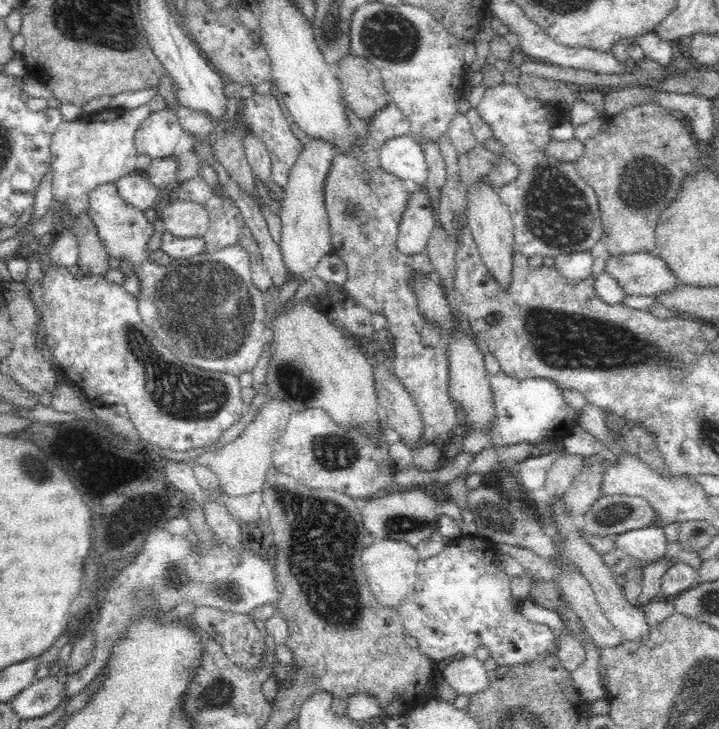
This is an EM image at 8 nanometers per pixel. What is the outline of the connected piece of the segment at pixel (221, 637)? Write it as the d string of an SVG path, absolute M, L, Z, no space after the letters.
M200 606L196 607L192 618L195 625L223 646L224 653L230 658L230 661L245 670L254 670L254 668L258 670L260 668L260 664L264 660L264 650L269 647L267 645L269 640L266 634L262 634L262 630L255 626L256 620L253 617Z

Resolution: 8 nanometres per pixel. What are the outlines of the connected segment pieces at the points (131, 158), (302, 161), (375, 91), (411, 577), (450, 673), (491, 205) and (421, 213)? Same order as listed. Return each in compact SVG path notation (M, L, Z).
M159 93L144 106L133 110L105 109L100 112L60 124L51 143L53 174L52 192L59 205L67 206L70 216L78 216L90 208L90 192L98 186L114 183L116 180L140 171L136 162L138 152L135 146L137 129L150 114L165 110L166 99Z
M312 138L308 148L304 148L298 161L292 166L290 181L285 187L286 196L281 201L279 216L281 218L282 259L288 276L301 277L318 267L320 260L330 253L331 234L329 218L324 202L324 182L330 172L332 160L338 154L334 143Z
M348 54L346 58L342 58L338 62L335 72L342 87L343 100L362 122L368 123L388 105L388 102L392 101L384 81L382 81L381 72L369 60Z
M375 539L376 542L362 552L362 562L364 562L364 572L370 582L370 588L378 602L386 609L398 608L407 600L408 594L413 591L415 580L417 579L417 564L420 558L416 552L416 547L404 541L392 539Z
M464 655L459 661L452 661L442 672L442 677L457 694L476 694L488 688L490 677L488 670L477 657Z
M476 180L467 190L467 227L470 229L484 265L494 275L498 285L505 289L511 281L514 266L513 223L515 217L497 194L497 189L486 182Z
M412 187L396 240L398 251L406 256L420 256L436 227L434 208L430 199L427 192Z

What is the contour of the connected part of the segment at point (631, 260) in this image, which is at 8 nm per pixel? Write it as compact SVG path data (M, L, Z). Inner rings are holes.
M654 253L612 256L606 262L605 271L628 296L655 296L682 285Z

